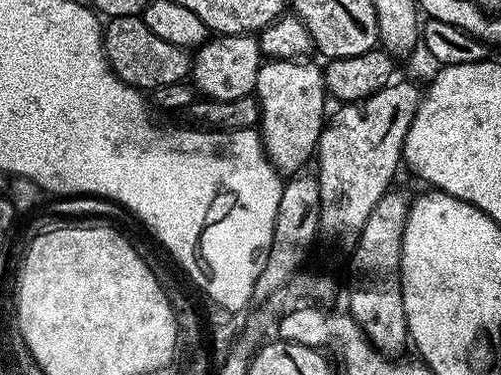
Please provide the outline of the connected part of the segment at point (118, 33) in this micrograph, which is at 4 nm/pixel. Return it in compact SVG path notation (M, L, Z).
M139 16L110 19L103 31L103 51L111 71L139 92L150 92L165 84L182 82L191 73L192 55L180 46L169 44L169 40L161 40L161 36L149 32Z

